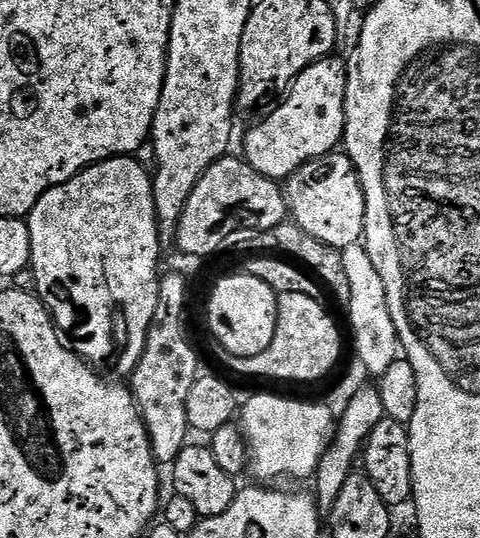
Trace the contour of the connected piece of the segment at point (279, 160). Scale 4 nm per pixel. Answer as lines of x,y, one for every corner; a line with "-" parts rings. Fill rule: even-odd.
338,54
328,55
305,68
274,112
251,127
254,129
246,136
246,163
269,180
285,182
300,166
335,151
346,134
347,71
347,61

